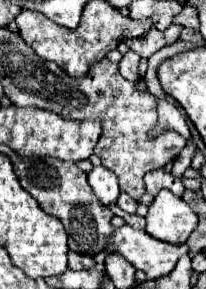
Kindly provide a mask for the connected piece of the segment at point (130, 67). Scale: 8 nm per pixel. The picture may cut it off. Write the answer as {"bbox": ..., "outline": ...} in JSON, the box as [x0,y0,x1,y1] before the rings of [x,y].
{"bbox":[119,52,141,82],"outline":[[[127,52],[125,56],[123,56],[123,60],[119,62],[119,72],[121,72],[121,76],[123,78],[127,78],[127,80],[131,80],[131,82],[137,82],[141,76],[139,76],[139,60],[141,60],[141,56],[137,56],[135,52]]]}

